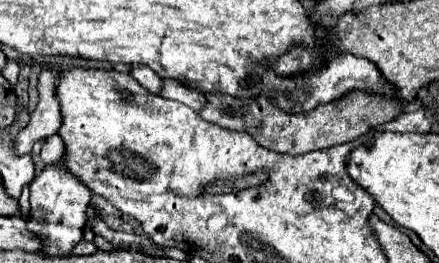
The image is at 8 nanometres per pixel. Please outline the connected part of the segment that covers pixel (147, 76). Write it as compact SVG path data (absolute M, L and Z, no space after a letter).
M132 67L130 69L130 75L136 81L140 81L140 85L144 85L150 93L158 93L160 91L162 81L160 81L160 77L150 67Z

